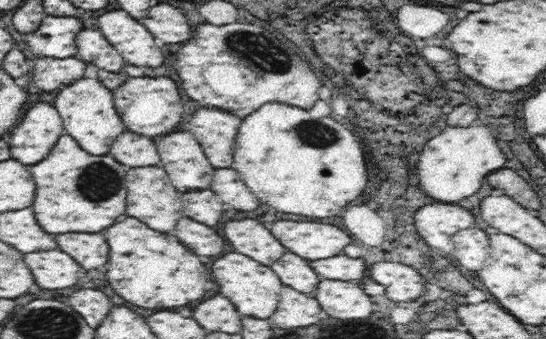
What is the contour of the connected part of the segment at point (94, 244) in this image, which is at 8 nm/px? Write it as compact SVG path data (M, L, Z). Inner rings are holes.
M62 233L54 235L54 241L82 267L100 267L110 259L110 245L102 233Z

